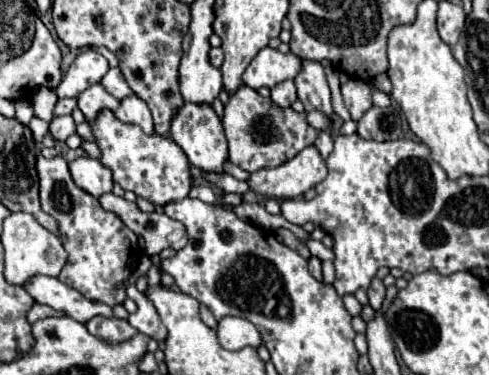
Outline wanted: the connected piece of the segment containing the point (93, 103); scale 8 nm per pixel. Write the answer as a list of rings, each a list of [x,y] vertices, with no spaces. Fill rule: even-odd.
[[[93,84],[87,90],[83,90],[77,96],[77,108],[85,114],[85,118],[91,122],[97,116],[97,110],[117,110],[117,98],[113,98],[101,84]]]

